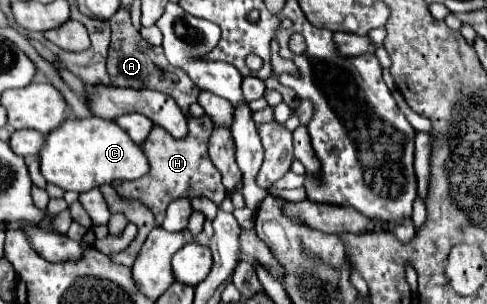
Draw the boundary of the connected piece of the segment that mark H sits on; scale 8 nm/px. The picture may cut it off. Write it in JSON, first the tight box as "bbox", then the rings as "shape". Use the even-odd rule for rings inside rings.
{"bbox":[112,115,226,219],"shape":[[[206,115],[200,119],[190,117],[190,133],[184,139],[174,139],[168,131],[156,125],[142,145],[150,161],[148,177],[142,177],[138,181],[116,181],[112,183],[112,187],[124,199],[134,199],[140,201],[142,205],[160,205],[160,214],[157,214],[160,215],[160,219],[166,215],[166,207],[180,197],[188,197],[188,199],[208,197],[220,207],[220,203],[226,197],[226,189],[222,185],[222,177],[218,169],[210,165],[210,157],[206,153],[210,135],[212,135],[212,125]]]}

